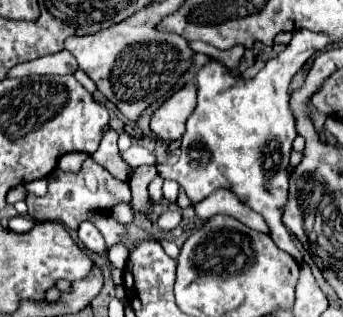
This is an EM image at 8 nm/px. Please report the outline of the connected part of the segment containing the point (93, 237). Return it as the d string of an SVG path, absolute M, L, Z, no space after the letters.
M90 221L82 223L80 229L78 229L78 239L84 243L84 247L92 253L98 253L98 255L106 255L108 247L106 243L102 241L102 233L98 233L96 225L92 225Z

